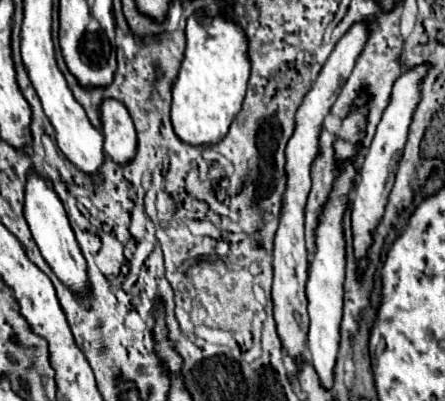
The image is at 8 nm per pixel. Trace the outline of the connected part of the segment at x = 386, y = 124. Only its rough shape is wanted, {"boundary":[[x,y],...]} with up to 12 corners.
{"boundary":[[403,71],[351,195],[359,267],[379,225],[403,155],[417,83]]}

